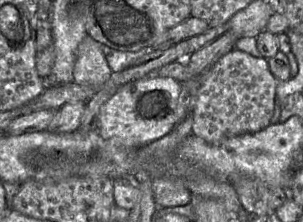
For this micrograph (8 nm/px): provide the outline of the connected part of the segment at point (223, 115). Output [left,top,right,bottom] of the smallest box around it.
[192,49,276,143]

